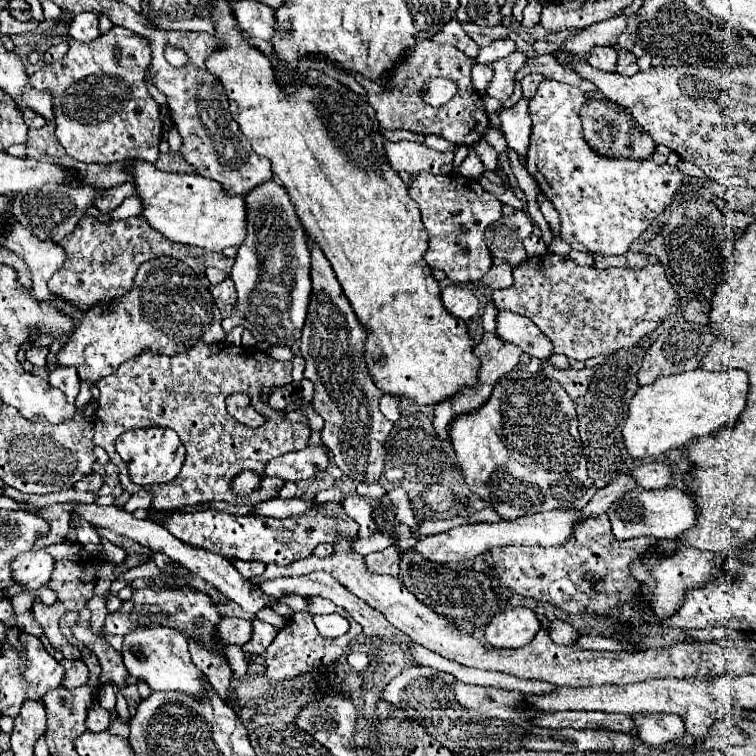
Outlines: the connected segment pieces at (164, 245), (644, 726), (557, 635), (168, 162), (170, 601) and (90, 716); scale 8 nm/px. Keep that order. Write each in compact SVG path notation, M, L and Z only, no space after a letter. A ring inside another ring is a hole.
M83 216L81 222L77 222L75 230L57 244L65 250L65 262L51 276L49 292L57 298L71 302L79 310L89 310L93 306L99 306L99 302L107 306L107 302L113 302L117 296L125 296L133 288L133 278L139 266L159 256L177 258L193 268L197 274L209 264L215 264L215 268L221 268L229 274L235 264L233 258L227 258L221 252L197 250L193 246L177 246L177 242L169 242L163 234L157 234L157 230L149 230L149 226L145 226L145 218L139 216L111 220L107 224L99 222L93 216Z
M639 714L635 730L645 744L655 748L675 744L685 736L685 724L673 714Z
M553 620L551 624L549 624L549 636L551 636L551 640L553 642L557 642L557 644L565 644L565 646L571 646L577 638L579 638L579 632L569 624L569 622L565 622L565 620Z
M179 152L161 154L159 160L155 162L155 166L165 172L187 172L187 174L193 172L193 170L189 170L189 164L185 162L185 158Z
M153 586L153 588L141 588L133 592L133 598L129 602L123 602L121 610L115 614L107 614L109 624L105 624L103 634L129 634L137 628L153 628L153 626L169 626L179 630L185 638L193 638L199 644L205 646L205 650L219 654L223 658L227 658L225 654L225 644L219 642L217 638L217 626L223 618L223 614L217 610L215 606L215 598L211 596L211 592L201 592L195 590L191 586L171 586L171 588L161 588L161 586Z
M97 696L93 698L93 704L91 704L89 712L87 712L87 720L85 722L87 722L87 728L91 732L101 732L101 730L105 730L109 726L109 712L105 708L101 708Z

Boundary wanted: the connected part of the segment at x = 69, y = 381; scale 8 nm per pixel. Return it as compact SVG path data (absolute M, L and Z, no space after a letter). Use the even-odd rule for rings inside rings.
M55 368L49 376L49 384L53 388L59 388L71 404L75 402L77 394L79 394L79 382L81 380L77 378L77 370L73 370L73 368Z

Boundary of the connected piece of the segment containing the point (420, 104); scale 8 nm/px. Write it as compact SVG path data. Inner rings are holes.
M425 40L425 42L419 42L415 50L405 56L405 62L401 60L399 66L391 72L389 86L377 86L361 78L359 74L355 74L355 80L367 90L367 100L375 108L377 120L383 128L391 128L391 130L401 128L401 130L409 130L409 132L423 134L423 136L435 134L457 146L471 146L485 134L489 126L489 118L481 102L481 96L471 84L473 64L475 62L467 54L459 52L457 48L449 44L437 44L433 40ZM433 76L445 76L445 78L451 78L453 82L459 82L457 96L443 108L427 106L419 96L423 80L433 78Z

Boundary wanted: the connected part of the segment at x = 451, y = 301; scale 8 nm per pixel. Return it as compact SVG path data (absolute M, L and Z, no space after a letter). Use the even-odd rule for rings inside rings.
M447 286L443 292L441 292L441 300L445 304L445 308L459 320L471 320L475 314L477 314L477 308L479 308L479 300L477 296L465 288L465 286Z

